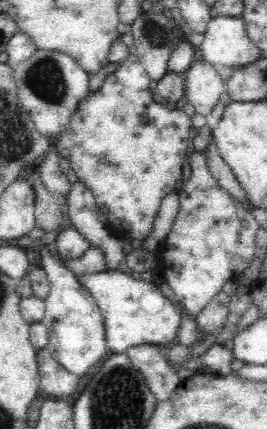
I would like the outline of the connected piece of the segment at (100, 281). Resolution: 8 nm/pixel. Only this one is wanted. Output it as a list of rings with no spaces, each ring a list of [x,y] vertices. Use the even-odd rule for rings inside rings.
[[[106,270],[92,275],[76,275],[84,288],[94,296],[100,314],[105,320],[106,345],[113,353],[125,353],[128,347],[151,343],[166,348],[177,342],[184,312],[180,305],[174,306],[155,286],[154,282],[134,279],[130,272]]]

